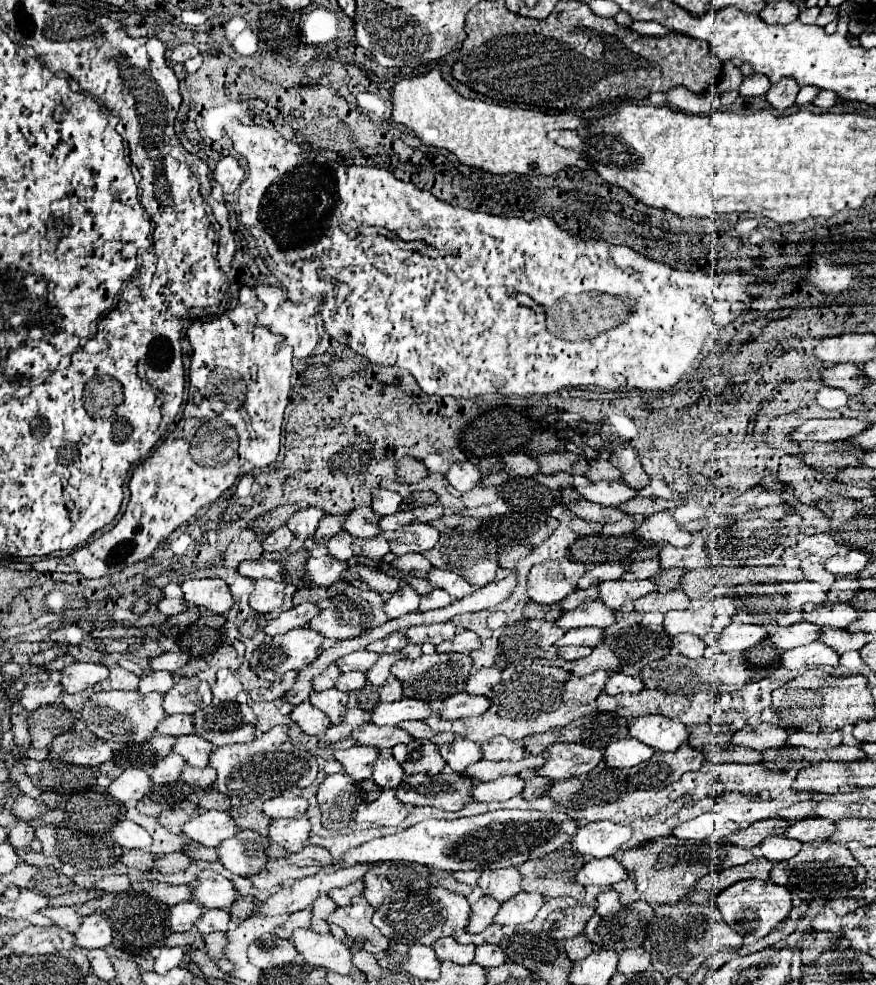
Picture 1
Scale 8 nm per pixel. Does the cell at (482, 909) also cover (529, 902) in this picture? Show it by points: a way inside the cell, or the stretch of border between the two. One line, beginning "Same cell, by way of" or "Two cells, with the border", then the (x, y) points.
Two cells, with the border (493, 922), (496, 913), (498, 913), (500, 907), (502, 906), (502, 902)

